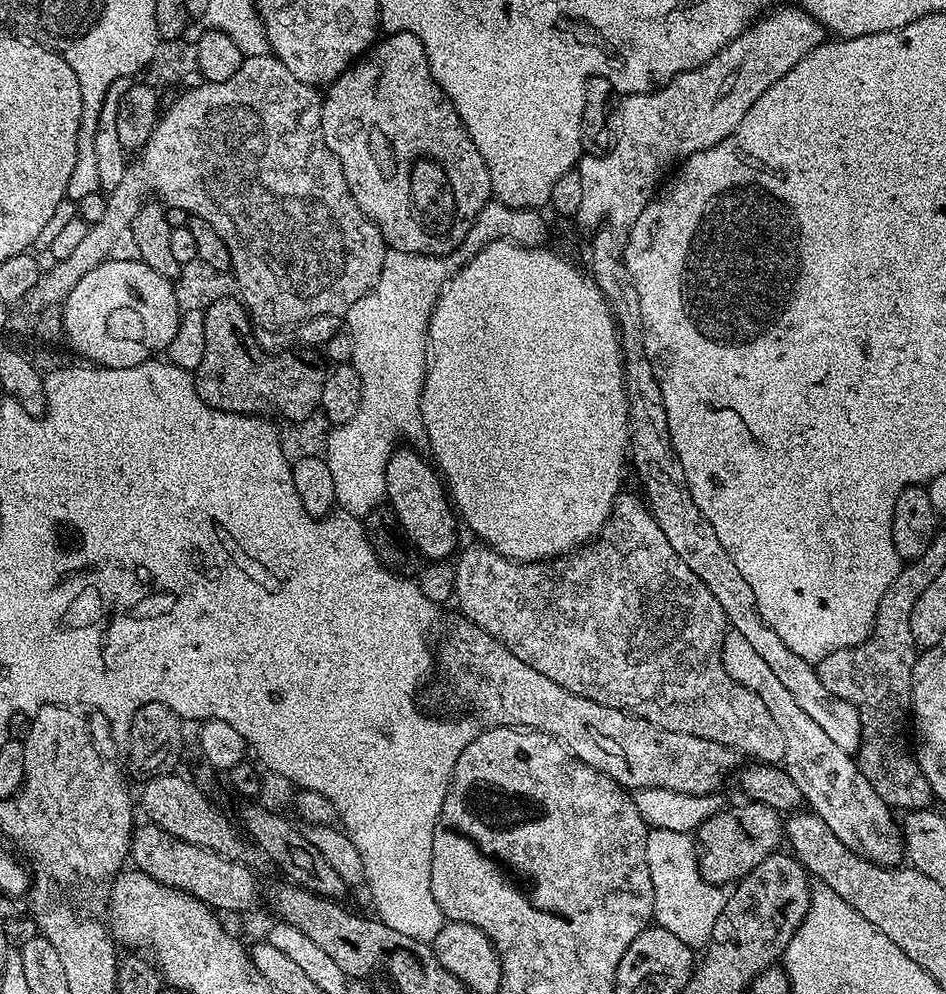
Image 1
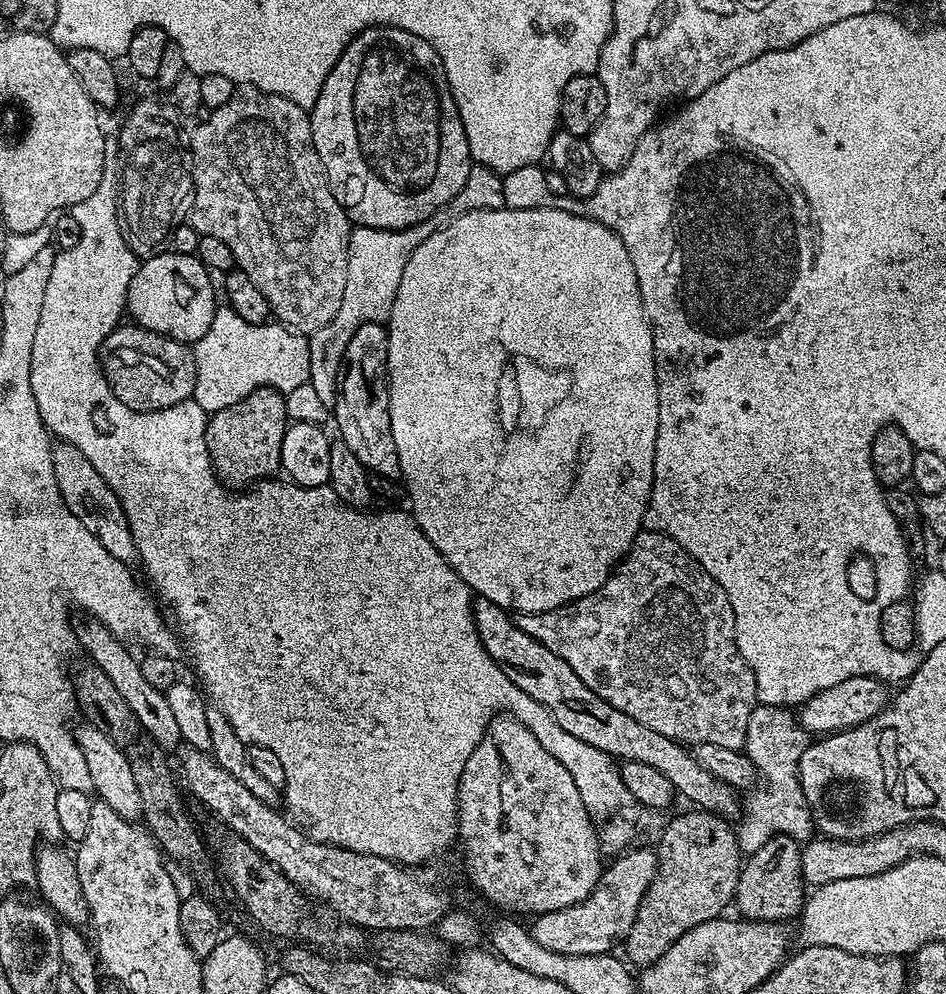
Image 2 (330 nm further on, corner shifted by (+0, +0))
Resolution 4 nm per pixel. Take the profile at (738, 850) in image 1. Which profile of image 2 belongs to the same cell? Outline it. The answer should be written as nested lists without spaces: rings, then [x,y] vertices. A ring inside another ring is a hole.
[[[692,808],[674,817],[664,828],[658,846],[656,845],[656,872],[642,902],[634,925],[625,936],[622,948],[625,959],[637,968],[652,965],[674,942],[702,922],[715,920],[727,905],[731,905],[737,888],[737,879],[742,867],[742,853],[738,847],[735,829],[727,819],[704,809]]]

